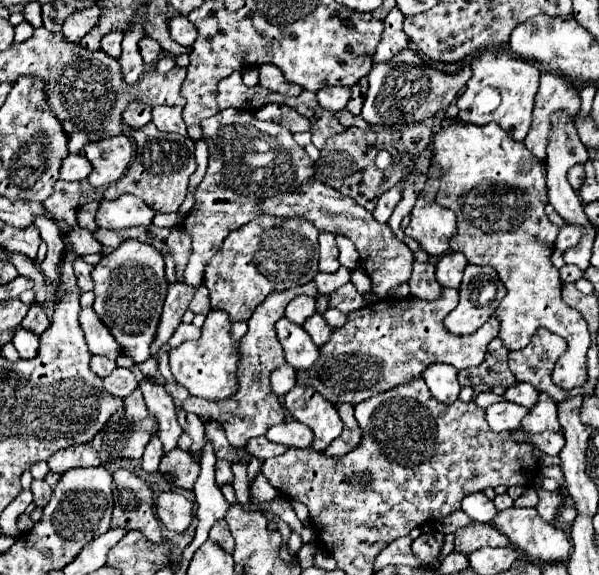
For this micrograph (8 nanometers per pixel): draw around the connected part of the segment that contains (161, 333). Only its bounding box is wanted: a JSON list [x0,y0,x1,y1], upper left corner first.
[151,282,197,356]

